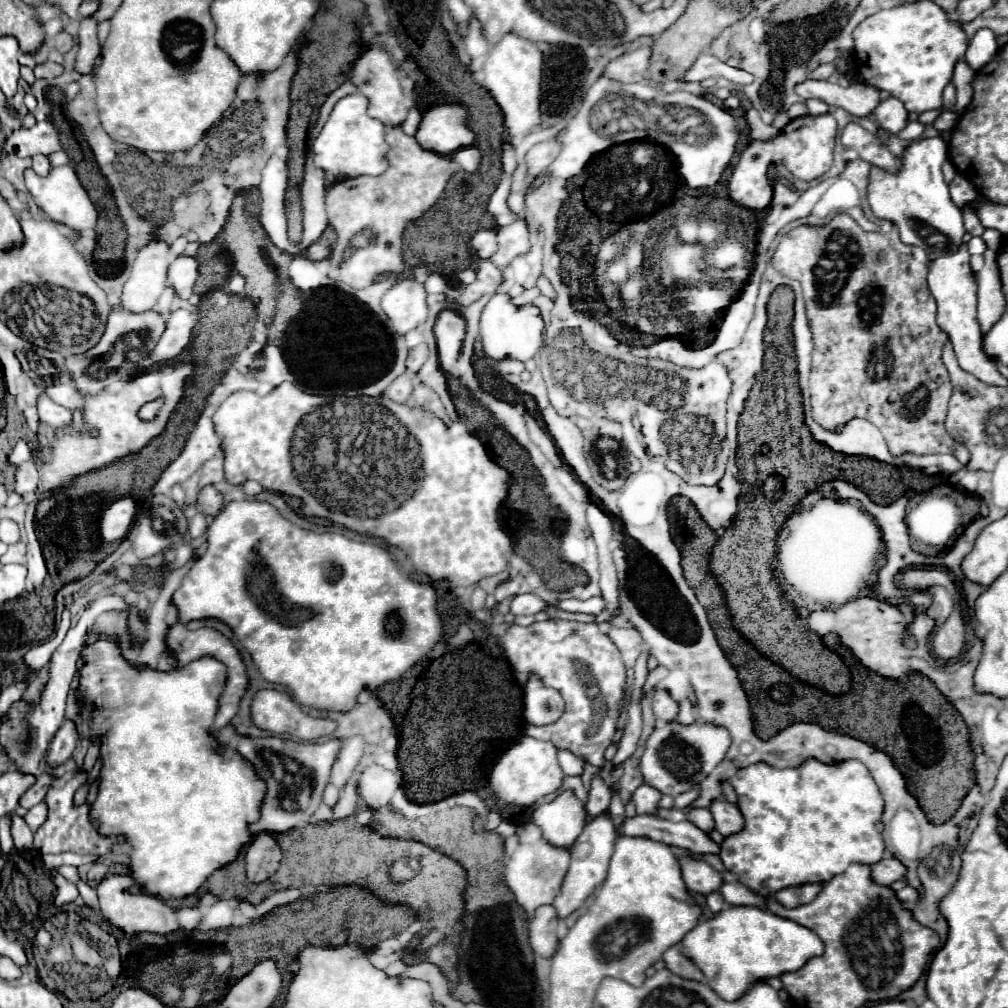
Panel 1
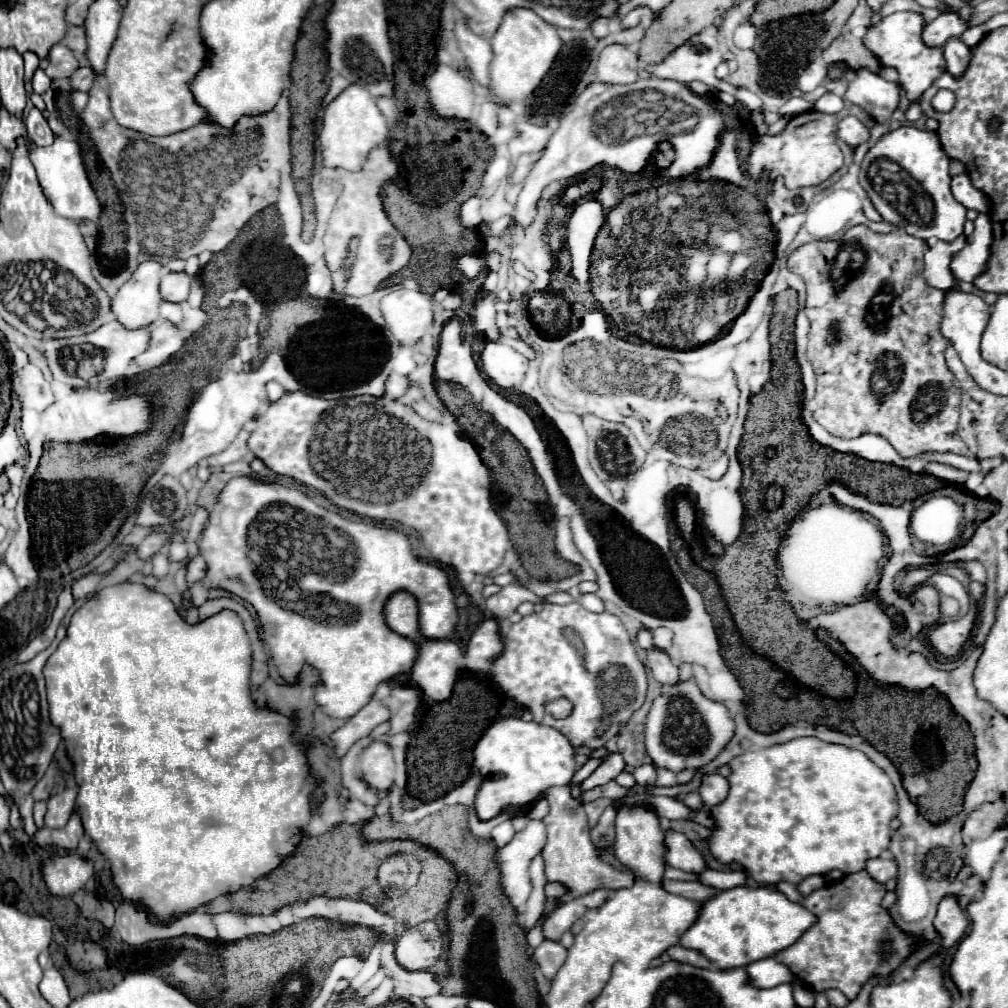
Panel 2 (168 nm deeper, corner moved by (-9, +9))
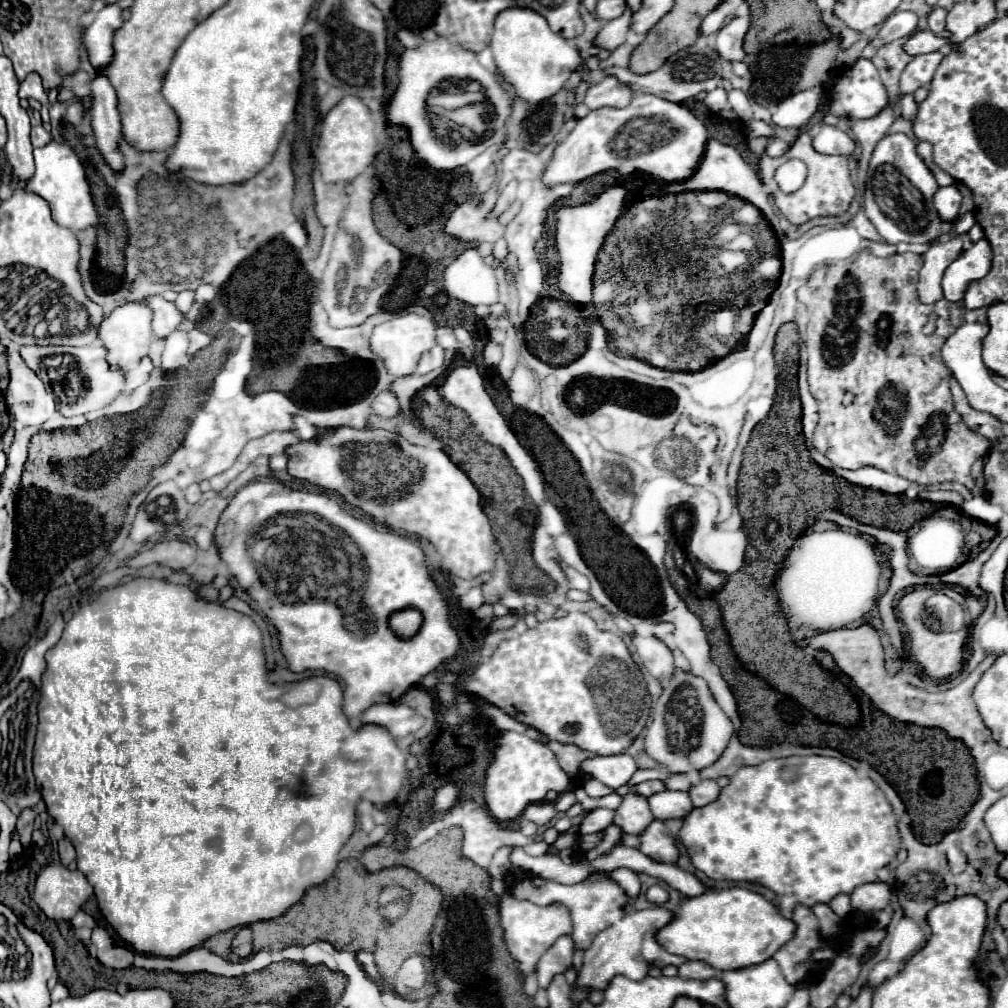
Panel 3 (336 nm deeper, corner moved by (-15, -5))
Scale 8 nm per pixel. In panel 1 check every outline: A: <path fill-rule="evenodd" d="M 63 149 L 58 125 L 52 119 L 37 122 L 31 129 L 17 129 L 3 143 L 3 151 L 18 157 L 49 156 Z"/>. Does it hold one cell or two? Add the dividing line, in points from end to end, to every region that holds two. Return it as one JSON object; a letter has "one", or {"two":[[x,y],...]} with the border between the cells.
{"A":"one"}

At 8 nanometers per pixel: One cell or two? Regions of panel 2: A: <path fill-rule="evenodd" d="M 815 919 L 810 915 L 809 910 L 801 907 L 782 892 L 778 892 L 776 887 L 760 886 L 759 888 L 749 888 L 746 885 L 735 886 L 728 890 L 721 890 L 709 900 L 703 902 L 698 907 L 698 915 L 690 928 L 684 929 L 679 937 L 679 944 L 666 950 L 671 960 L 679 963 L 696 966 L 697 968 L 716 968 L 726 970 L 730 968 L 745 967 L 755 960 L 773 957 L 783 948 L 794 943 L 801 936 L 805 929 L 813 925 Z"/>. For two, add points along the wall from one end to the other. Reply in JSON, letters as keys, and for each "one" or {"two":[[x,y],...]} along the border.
{"A":{"two":[[679,945],[698,950],[713,965]]}}

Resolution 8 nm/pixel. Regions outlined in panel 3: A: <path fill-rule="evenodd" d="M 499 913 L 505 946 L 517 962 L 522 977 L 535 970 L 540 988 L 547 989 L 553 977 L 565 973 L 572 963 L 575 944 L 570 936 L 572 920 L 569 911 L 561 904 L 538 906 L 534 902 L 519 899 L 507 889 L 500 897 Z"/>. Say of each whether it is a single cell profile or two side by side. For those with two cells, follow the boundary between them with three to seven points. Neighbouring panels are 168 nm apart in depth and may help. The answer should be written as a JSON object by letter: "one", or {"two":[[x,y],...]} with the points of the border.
{"A":{"two":[[569,935],[563,934],[560,936],[541,955],[535,965],[535,969]]}}

